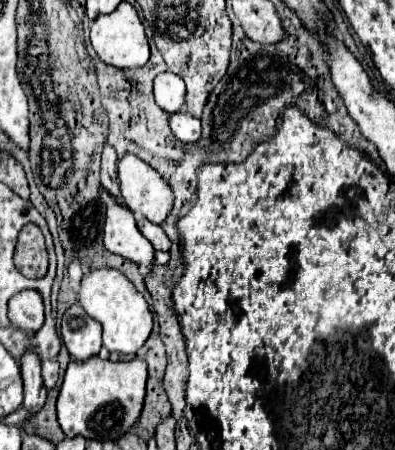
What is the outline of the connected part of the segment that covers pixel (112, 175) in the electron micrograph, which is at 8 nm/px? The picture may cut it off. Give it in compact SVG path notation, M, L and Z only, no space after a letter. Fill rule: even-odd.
M106 142L104 150L102 150L102 186L104 186L110 194L114 194L114 198L116 198L120 204L124 204L124 200L122 200L122 196L120 196L120 192L118 192L116 160L118 160L116 150Z

